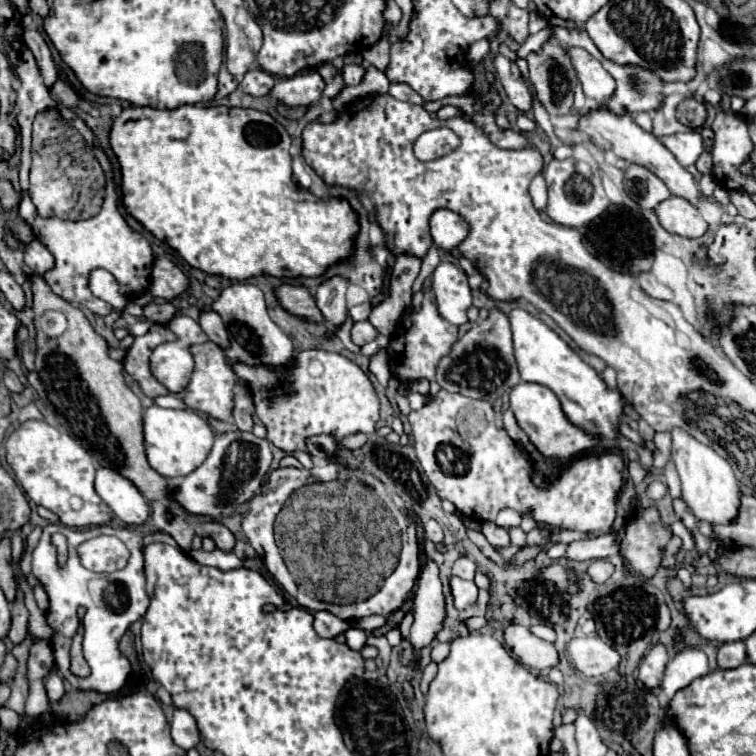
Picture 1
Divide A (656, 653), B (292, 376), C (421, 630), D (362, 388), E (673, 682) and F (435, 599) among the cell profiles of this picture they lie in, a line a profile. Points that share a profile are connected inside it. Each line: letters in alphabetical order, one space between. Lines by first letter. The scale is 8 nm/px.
A
B D
C F
E

